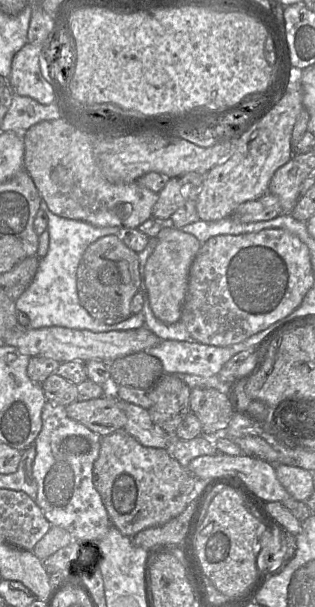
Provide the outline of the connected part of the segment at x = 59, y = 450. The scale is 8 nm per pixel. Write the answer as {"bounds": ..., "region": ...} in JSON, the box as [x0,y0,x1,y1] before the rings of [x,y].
{"bounds":[33,400,112,554],"region":[[[47,400],[42,409],[42,428],[34,442],[36,457],[33,462],[33,477],[37,483],[36,504],[51,525],[64,528],[74,540],[82,541],[82,544],[90,544],[87,548],[83,548],[82,552],[85,554],[90,552],[91,546],[93,546],[89,541],[99,541],[112,527],[101,496],[93,483],[93,464],[99,456],[102,436],[71,419],[67,415],[65,407]]]}

